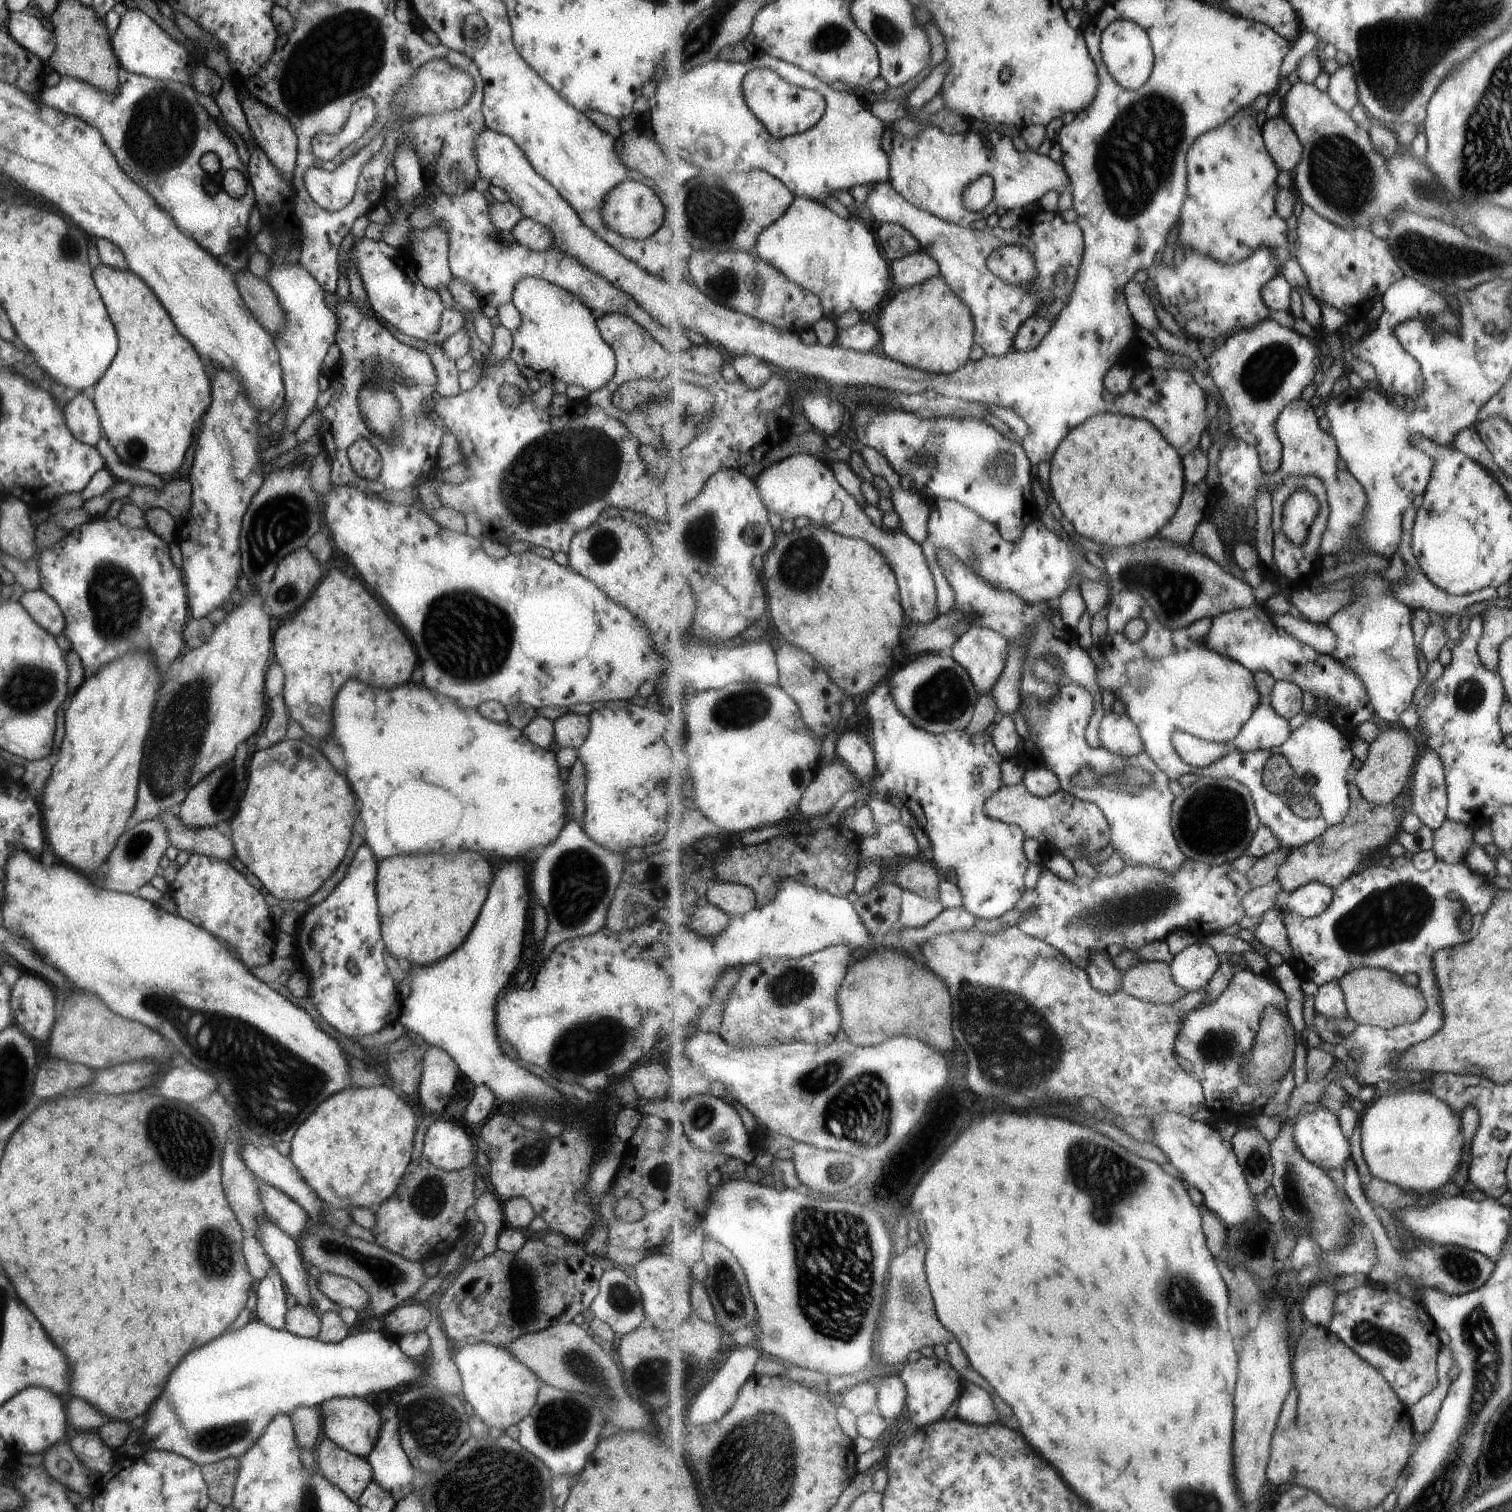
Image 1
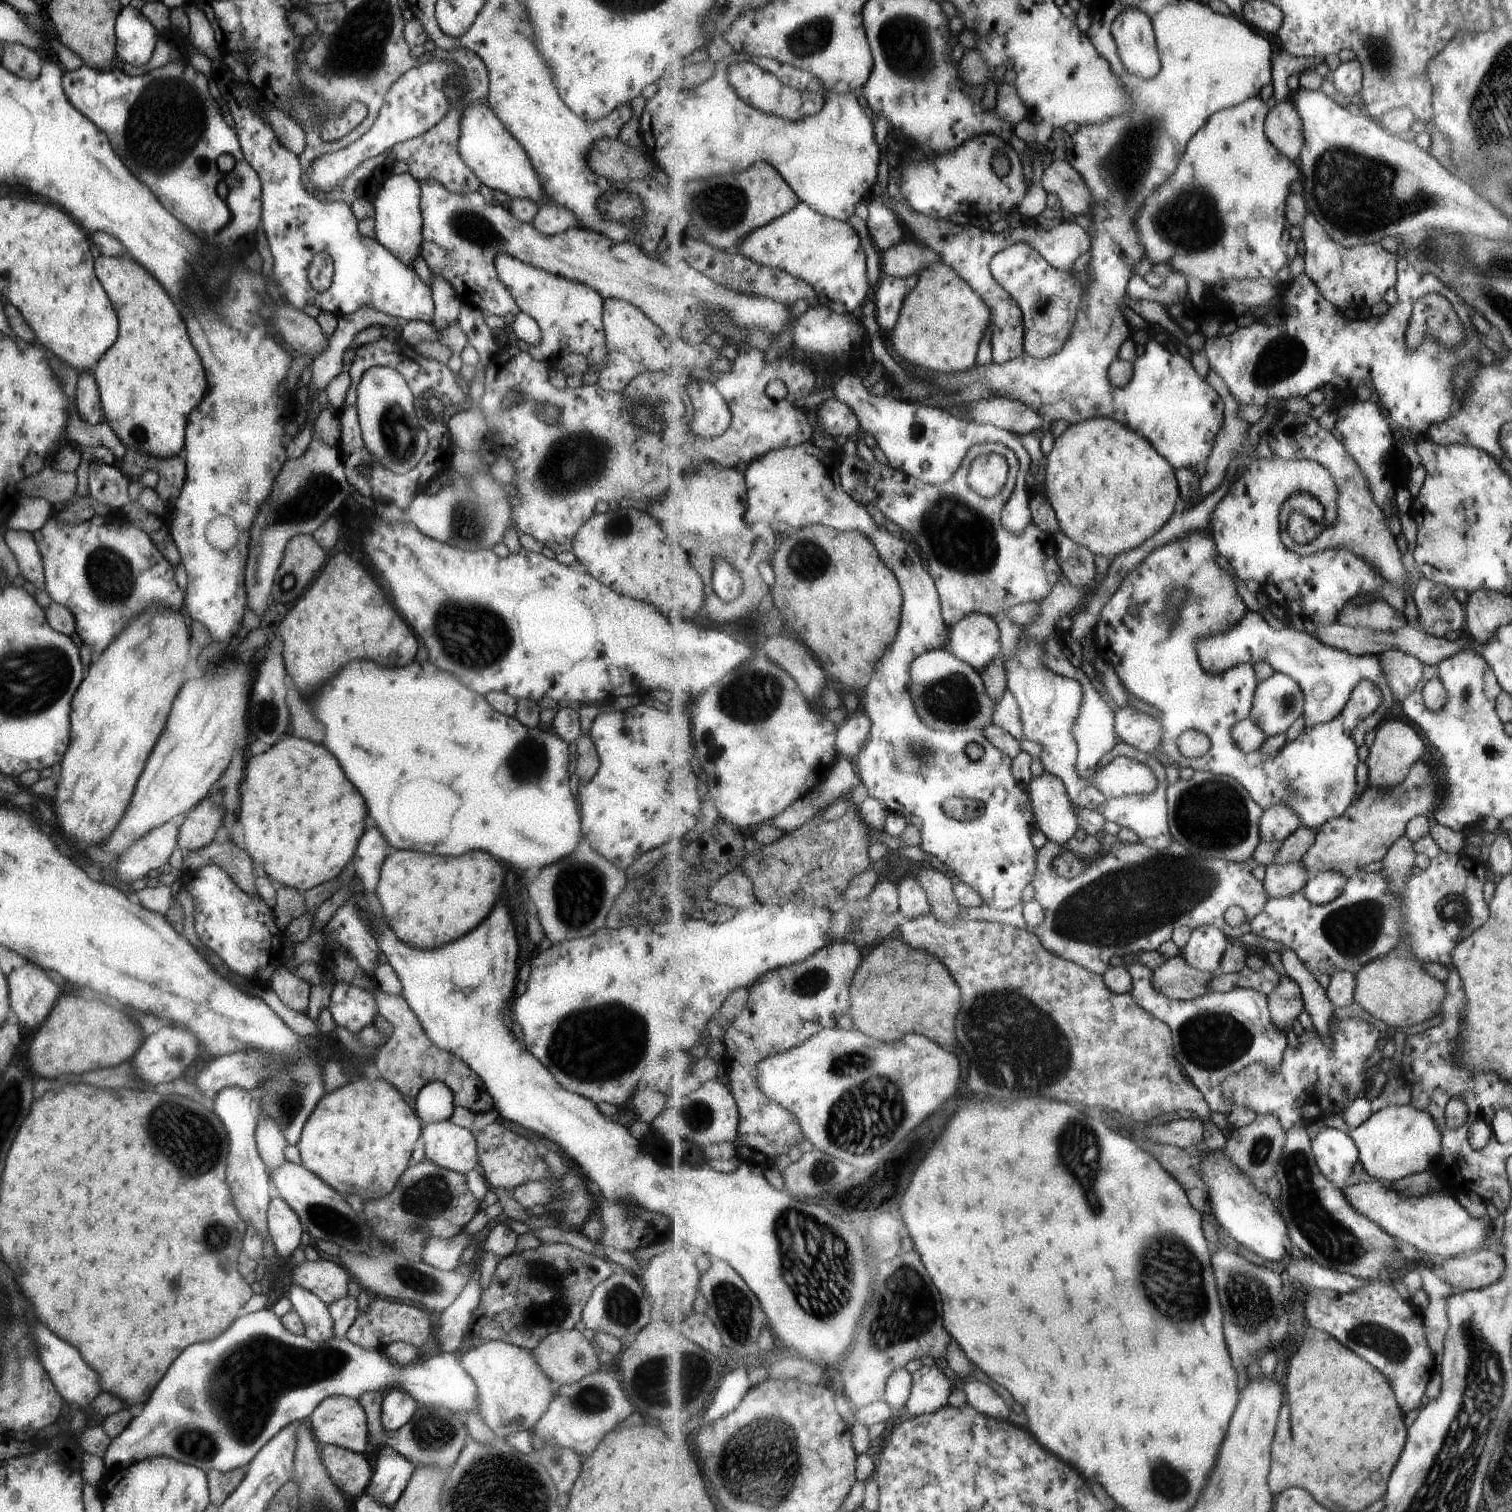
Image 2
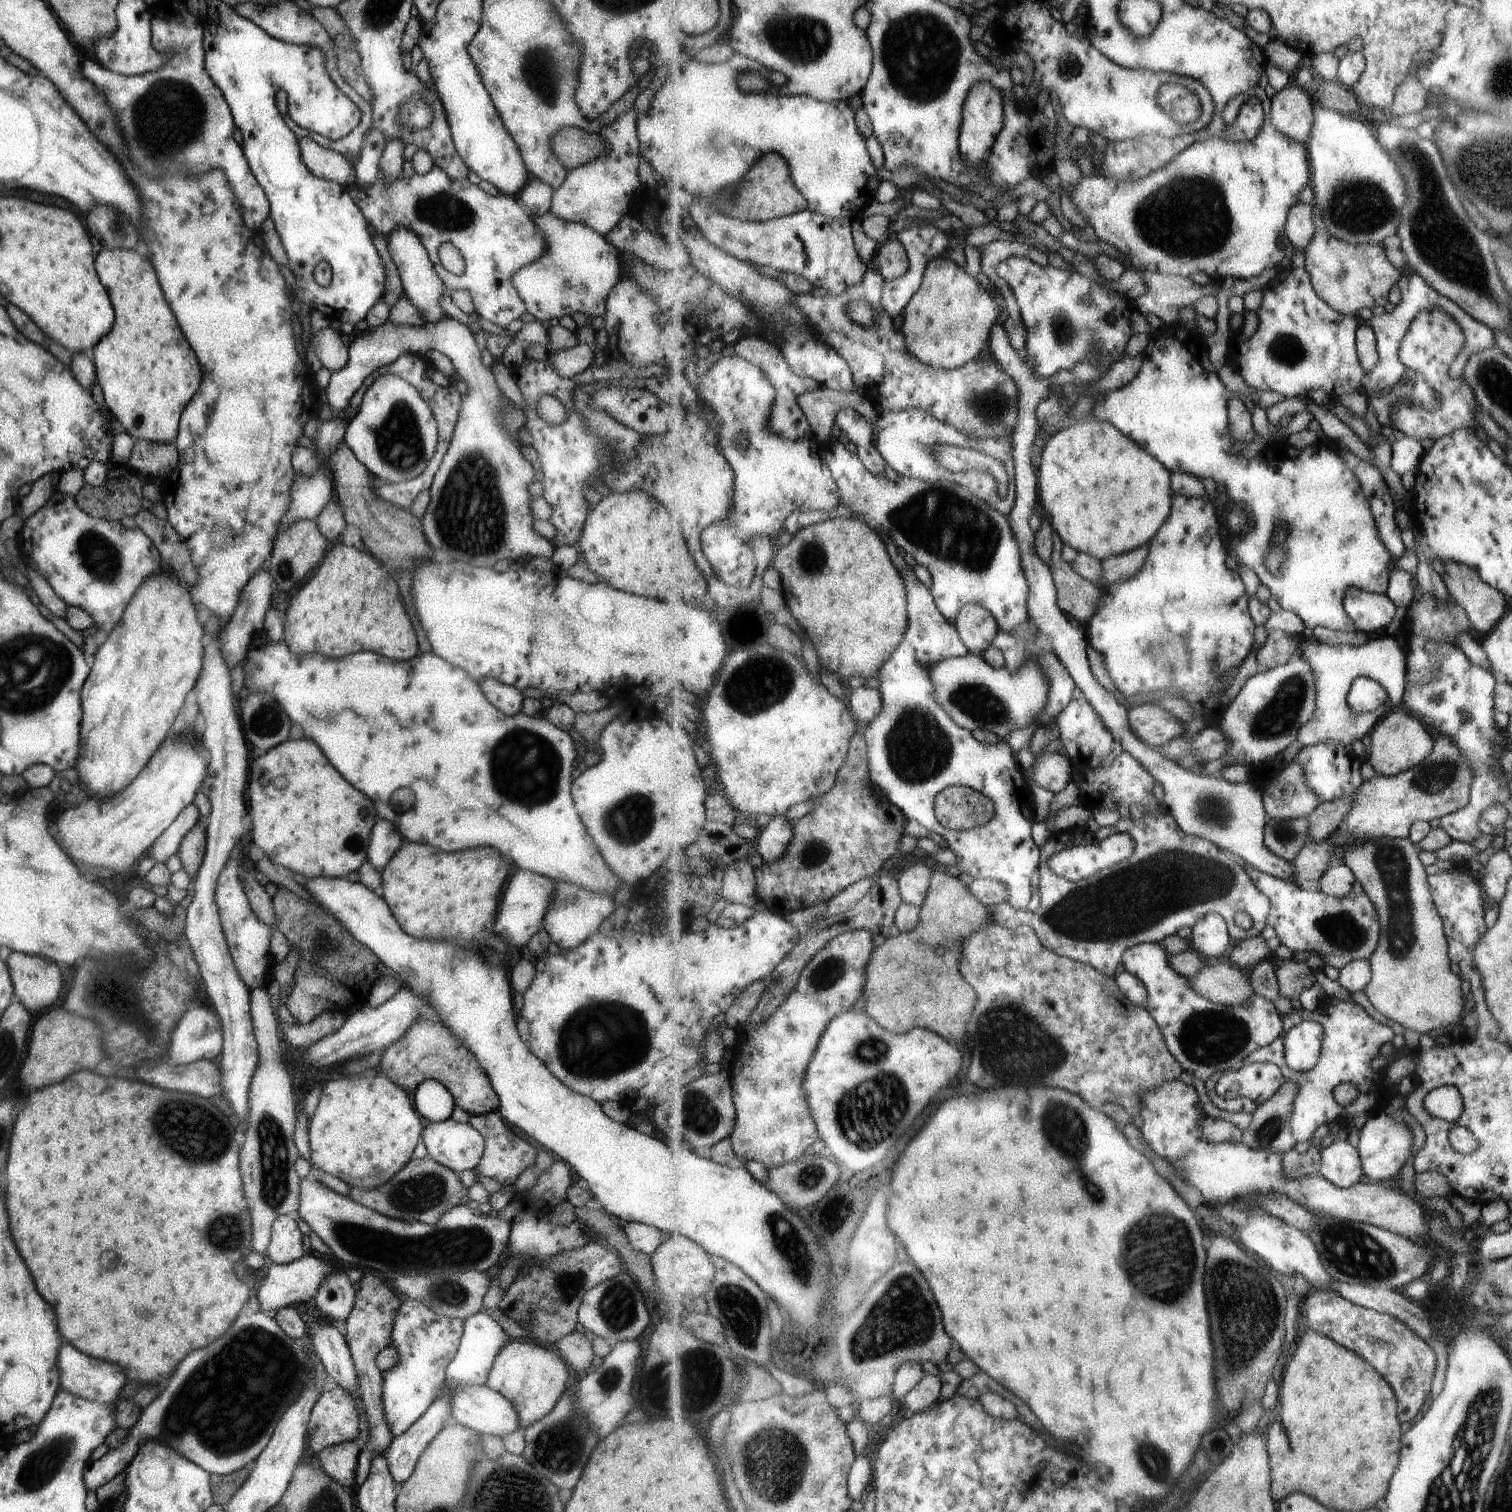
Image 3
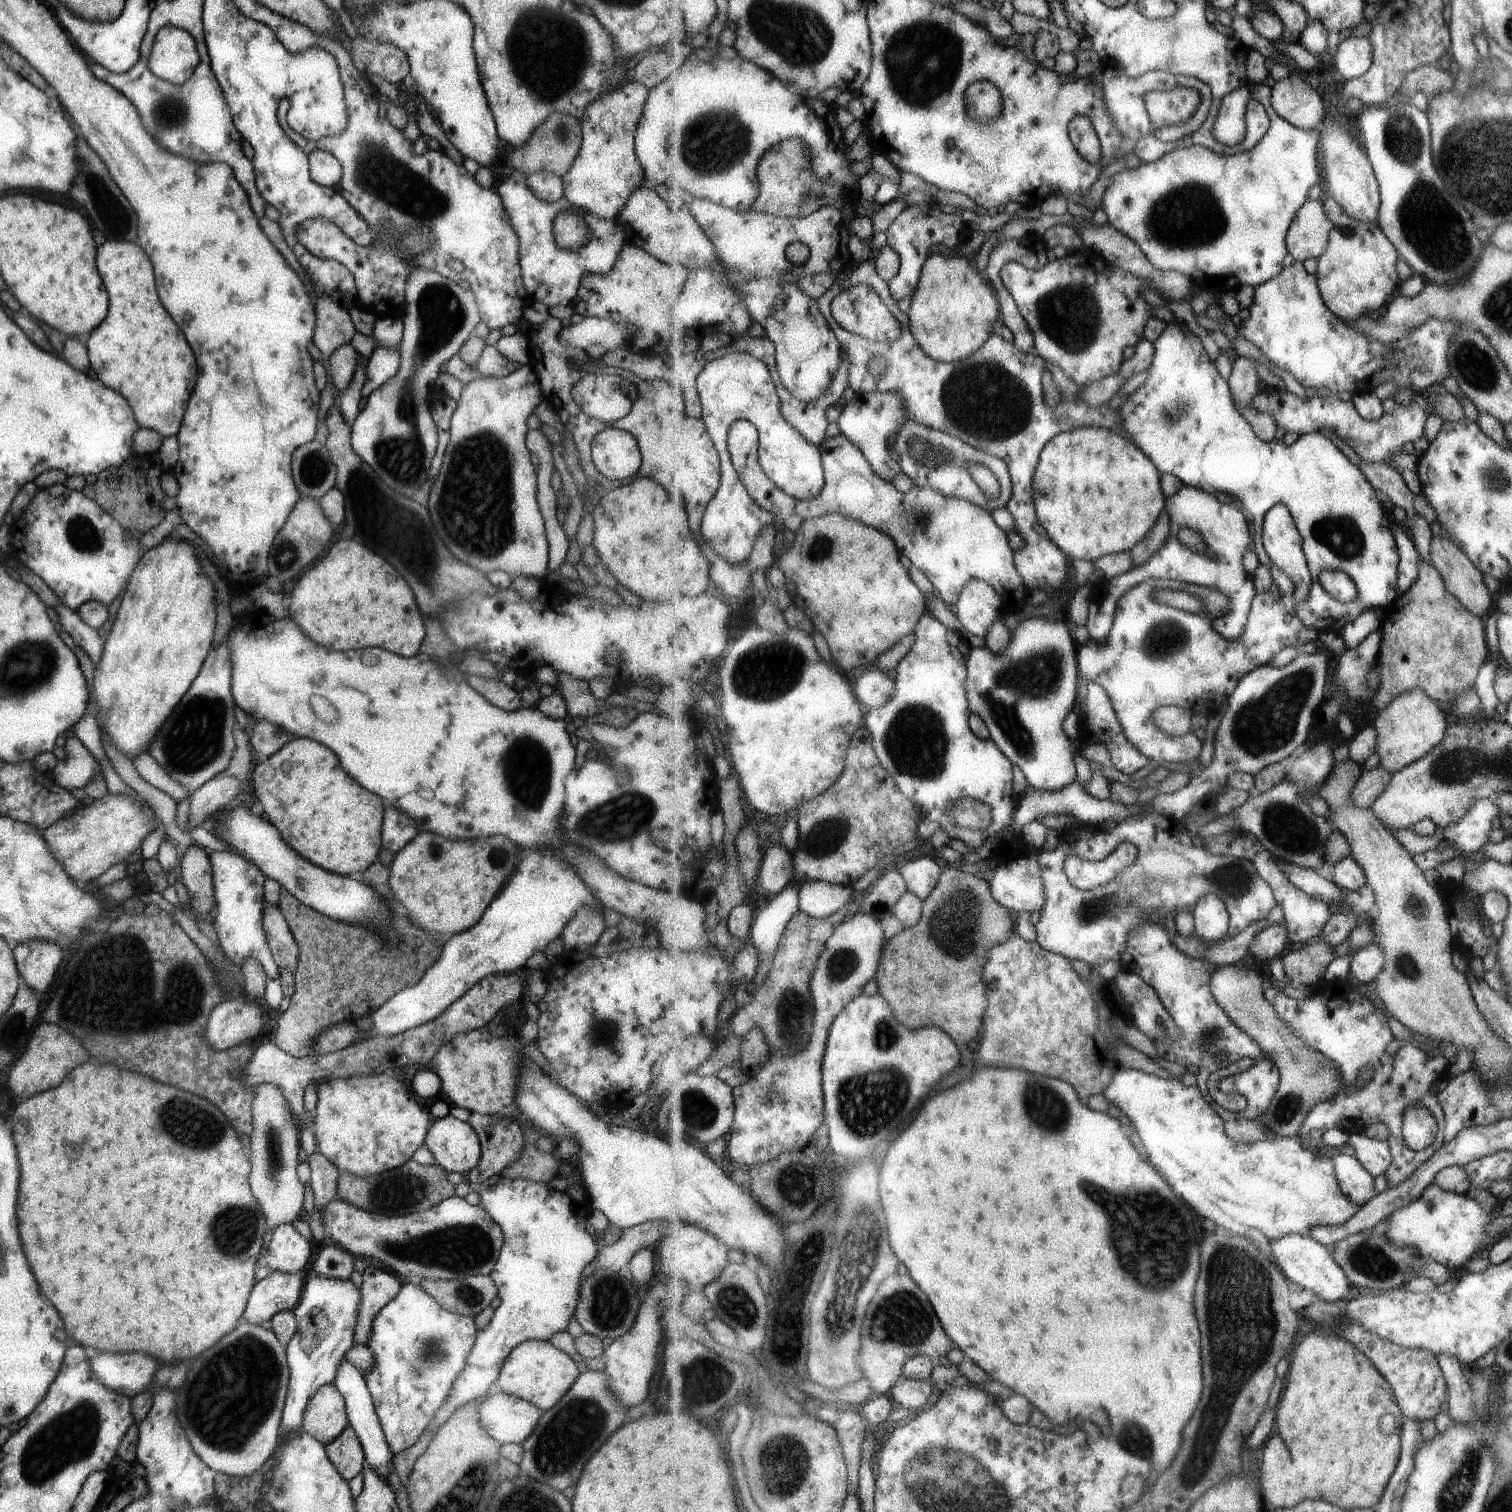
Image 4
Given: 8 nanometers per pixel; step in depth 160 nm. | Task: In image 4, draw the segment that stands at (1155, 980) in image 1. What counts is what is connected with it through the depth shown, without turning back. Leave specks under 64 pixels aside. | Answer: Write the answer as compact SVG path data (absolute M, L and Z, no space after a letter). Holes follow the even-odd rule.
M1223 965L1218 967L1210 983L1213 994L1217 1002L1225 1012L1233 1019L1233 1022L1242 1028L1253 1040L1256 1040L1261 1050L1275 1061L1280 1070L1280 1085L1273 1102L1270 1102L1269 1108L1260 1120L1263 1124L1277 1137L1294 1137L1297 1138L1304 1120L1321 1103L1328 1103L1336 1098L1338 1093L1344 1088L1344 1078L1337 1065L1322 1055L1313 1045L1307 1044L1300 1036L1293 1032L1292 1028L1275 1012L1275 1007L1271 1006L1265 998L1266 986L1263 986L1261 974L1255 973L1255 970L1242 970L1235 965Z

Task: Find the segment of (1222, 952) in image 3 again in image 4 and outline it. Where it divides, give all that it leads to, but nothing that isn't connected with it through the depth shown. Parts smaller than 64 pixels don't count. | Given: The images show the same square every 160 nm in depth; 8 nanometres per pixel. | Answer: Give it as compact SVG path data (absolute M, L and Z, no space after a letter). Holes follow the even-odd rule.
M1217 893L1203 897L1192 912L1196 920L1196 934L1213 944L1229 936L1230 912Z

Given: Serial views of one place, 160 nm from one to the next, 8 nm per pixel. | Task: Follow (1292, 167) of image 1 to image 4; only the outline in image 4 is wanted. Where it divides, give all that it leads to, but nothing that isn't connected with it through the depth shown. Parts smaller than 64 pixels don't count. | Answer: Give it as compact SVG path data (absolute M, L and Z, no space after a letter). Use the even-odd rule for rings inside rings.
M1300 73L1277 80L1272 88L1272 106L1281 118L1307 130L1317 129L1325 116L1323 98Z

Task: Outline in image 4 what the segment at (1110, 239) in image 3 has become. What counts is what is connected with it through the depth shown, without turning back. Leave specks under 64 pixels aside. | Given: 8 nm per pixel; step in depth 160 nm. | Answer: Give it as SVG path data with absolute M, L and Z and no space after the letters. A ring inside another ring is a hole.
M1247 82L1244 86L1224 97L1224 100L1221 102L1219 114L1221 114L1221 116L1227 114L1227 116L1231 116L1231 122L1239 122L1239 124L1241 124L1239 118L1245 118L1247 104L1249 104L1251 100L1259 102L1264 107L1270 120L1270 127L1266 132L1265 138L1263 138L1263 141L1257 144L1255 148L1248 152L1243 152L1243 154L1237 154L1236 156L1223 156L1223 154L1217 154L1217 152L1213 152L1213 150L1205 148L1205 146L1180 147L1179 149L1173 150L1169 156L1165 156L1162 160L1155 161L1154 163L1140 164L1137 168L1123 167L1121 172L1115 174L1111 177L1111 180L1109 180L1109 184L1107 184L1101 201L1101 208L1103 212L1105 212L1105 216L1107 216L1107 223L1111 227L1117 228L1119 232L1123 232L1123 234L1143 252L1143 255L1155 268L1165 271L1173 270L1181 272L1189 276L1199 289L1214 295L1223 296L1245 285L1250 285L1255 288L1265 282L1269 282L1269 280L1273 280L1273 278L1277 278L1277 276L1283 272L1283 260L1285 260L1285 256L1289 254L1287 244L1289 228L1291 228L1291 224L1293 224L1297 212L1300 212L1300 209L1303 208L1303 204L1309 200L1309 190L1311 190L1315 184L1321 185L1323 182L1323 176L1319 166L1320 160L1317 160L1317 157L1320 156L1320 130L1298 128L1287 122L1287 120L1284 120L1284 118L1281 118L1272 106L1272 88L1269 88L1269 86Z

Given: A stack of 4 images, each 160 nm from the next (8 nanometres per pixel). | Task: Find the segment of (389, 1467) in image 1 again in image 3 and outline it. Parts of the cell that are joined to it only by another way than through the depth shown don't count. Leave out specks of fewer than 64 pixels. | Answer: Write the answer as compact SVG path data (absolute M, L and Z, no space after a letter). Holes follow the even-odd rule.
M402 1298L400 1305L393 1315L390 1328L390 1341L388 1346L398 1352L397 1362L381 1373L381 1406L386 1426L390 1434L398 1437L403 1434L425 1412L426 1408L436 1399L442 1391L442 1383L446 1374L446 1364L454 1357L462 1335L462 1319L441 1316L433 1312L426 1304L412 1298Z

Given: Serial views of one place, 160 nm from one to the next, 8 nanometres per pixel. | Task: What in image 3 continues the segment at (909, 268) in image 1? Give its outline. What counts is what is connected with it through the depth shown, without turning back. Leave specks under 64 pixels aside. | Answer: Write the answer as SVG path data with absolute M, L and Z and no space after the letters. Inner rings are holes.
M891 237L885 243L879 245L875 254L877 271L890 281L900 276L907 275L910 267L908 252L904 244L896 237Z

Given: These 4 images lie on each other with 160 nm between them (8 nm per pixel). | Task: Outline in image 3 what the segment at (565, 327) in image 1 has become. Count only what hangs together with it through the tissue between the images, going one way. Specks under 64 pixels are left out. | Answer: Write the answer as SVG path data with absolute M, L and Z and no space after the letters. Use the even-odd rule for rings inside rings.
M551 211L531 217L543 232L545 248L541 254L512 274L511 280L526 312L538 321L559 319L573 312L603 316L605 296L620 276L619 251L592 228L566 221Z

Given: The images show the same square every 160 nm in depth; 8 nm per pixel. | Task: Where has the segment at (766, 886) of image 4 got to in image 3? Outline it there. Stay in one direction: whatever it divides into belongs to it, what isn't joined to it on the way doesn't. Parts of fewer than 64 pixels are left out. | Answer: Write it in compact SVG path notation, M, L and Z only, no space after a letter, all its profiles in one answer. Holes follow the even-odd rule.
M784 815L772 817L761 829L757 850L764 863L773 864L783 859L794 839L794 825Z

